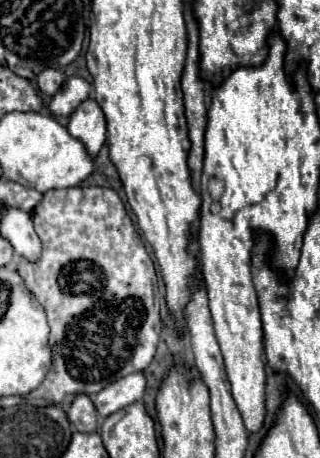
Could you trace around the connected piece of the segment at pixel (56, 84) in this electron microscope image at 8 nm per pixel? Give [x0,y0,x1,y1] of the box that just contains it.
[37,69,65,97]

